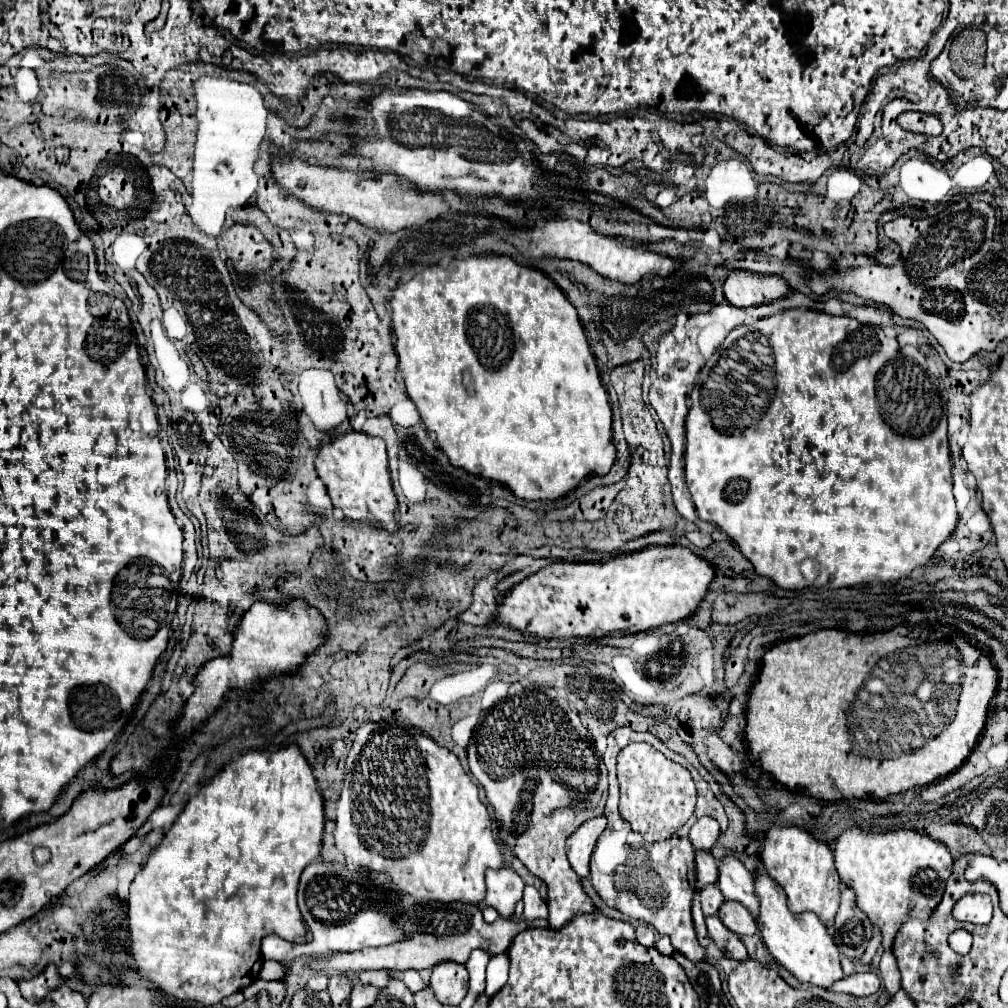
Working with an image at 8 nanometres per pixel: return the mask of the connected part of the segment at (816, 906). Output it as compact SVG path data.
M771 826L763 840L761 862L765 872L785 890L787 906L791 912L815 912L823 924L833 922L839 908L841 880L835 870L831 848L817 840L807 830L796 826Z

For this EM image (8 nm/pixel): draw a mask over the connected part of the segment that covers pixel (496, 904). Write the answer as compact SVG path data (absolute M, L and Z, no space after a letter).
M499 868L499 870L487 870L485 872L485 882L487 882L487 894L485 902L487 906L493 906L499 916L511 918L515 904L523 896L525 882L513 868Z

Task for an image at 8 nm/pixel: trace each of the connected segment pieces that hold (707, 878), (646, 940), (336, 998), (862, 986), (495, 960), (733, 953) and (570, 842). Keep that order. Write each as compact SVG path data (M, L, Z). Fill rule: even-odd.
M699 850L697 852L697 884L705 886L705 884L715 884L717 882L717 864L715 858L709 850Z
M639 926L639 928L637 928L637 940L639 940L639 944L643 944L643 946L653 946L653 944L655 944L655 934L653 934L651 928Z
M333 974L329 978L329 996L331 996L331 1004L339 1006L349 998L349 992L353 988L353 980L347 974Z
M861 972L861 974L851 974L851 976L845 976L845 978L837 980L831 988L837 990L837 992L867 996L867 994L875 994L879 990L879 986L881 986L881 980L877 978L877 974Z
M493 956L486 969L485 994L488 997L495 995L507 982L507 970L509 970L509 958L507 956Z
M707 916L705 922L707 922L707 930L709 930L711 940L717 944L717 948L727 958L733 958L733 960L739 960L739 962L743 962L743 960L749 958L747 948L741 942L741 938L737 934L733 934L731 930L727 930L717 916Z
M605 816L591 818L585 824L581 824L567 838L565 848L567 848L569 864L577 872L579 878L587 878L589 876L589 860L591 860L591 854L595 850L595 842L597 842L599 834L605 830L605 826L607 826Z

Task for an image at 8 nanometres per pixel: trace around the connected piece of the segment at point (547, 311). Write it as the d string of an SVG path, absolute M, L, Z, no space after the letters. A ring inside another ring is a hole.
M497 254L469 256L465 260L451 260L445 268L441 266L423 268L411 280L401 282L393 290L393 298L389 304L391 304L391 322L393 322L391 328L395 336L395 352L399 356L399 372L403 376L407 394L415 402L425 428L437 434L439 448L449 456L449 460L453 460L453 464L509 486L513 494L523 500L555 500L573 490L589 474L609 472L615 460L615 450L611 444L611 406L607 400L607 392L601 384L595 358L589 350L577 310L567 300L563 290L557 288L557 284L553 284L549 276L545 276L535 268L519 266L511 256ZM465 370L471 372L473 392L467 392L467 388L463 386Z

